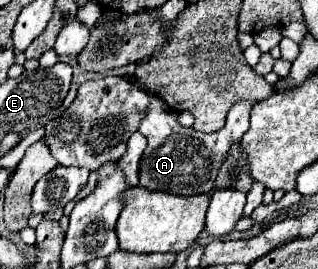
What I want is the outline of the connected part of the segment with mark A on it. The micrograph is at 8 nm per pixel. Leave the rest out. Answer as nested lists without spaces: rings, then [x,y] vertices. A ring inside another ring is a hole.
[[[126,76],[126,80],[134,82],[138,88],[148,92],[152,96],[150,106],[146,108],[146,114],[140,122],[138,132],[146,136],[148,144],[140,160],[140,170],[138,170],[138,186],[146,190],[158,190],[158,192],[170,192],[170,194],[208,194],[214,190],[214,178],[218,174],[218,168],[222,166],[224,154],[228,152],[230,144],[238,142],[244,136],[244,130],[248,130],[248,118],[256,102],[236,102],[226,118],[226,126],[218,132],[204,134],[204,132],[194,132],[194,128],[184,128],[178,124],[176,112],[168,108],[168,104],[152,90],[142,86],[142,82],[136,76]]]

